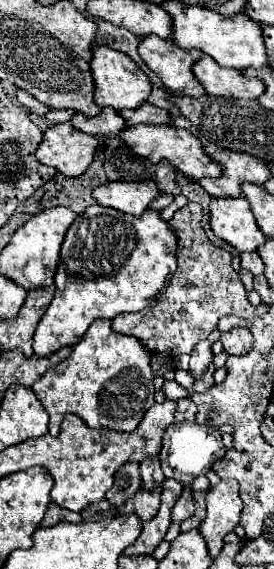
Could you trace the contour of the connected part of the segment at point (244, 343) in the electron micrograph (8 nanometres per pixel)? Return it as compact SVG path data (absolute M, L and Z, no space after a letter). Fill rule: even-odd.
M233 328L225 334L221 334L219 338L223 342L223 348L227 354L235 354L235 356L241 356L241 354L247 354L253 346L253 336L247 328Z

